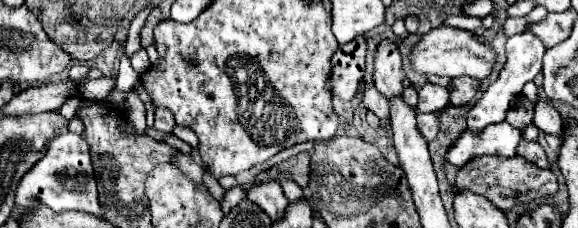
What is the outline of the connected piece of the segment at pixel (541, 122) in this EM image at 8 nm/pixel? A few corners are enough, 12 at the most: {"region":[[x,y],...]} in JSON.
{"region":[[550,102],[536,104],[536,126],[562,138],[562,116]]}

